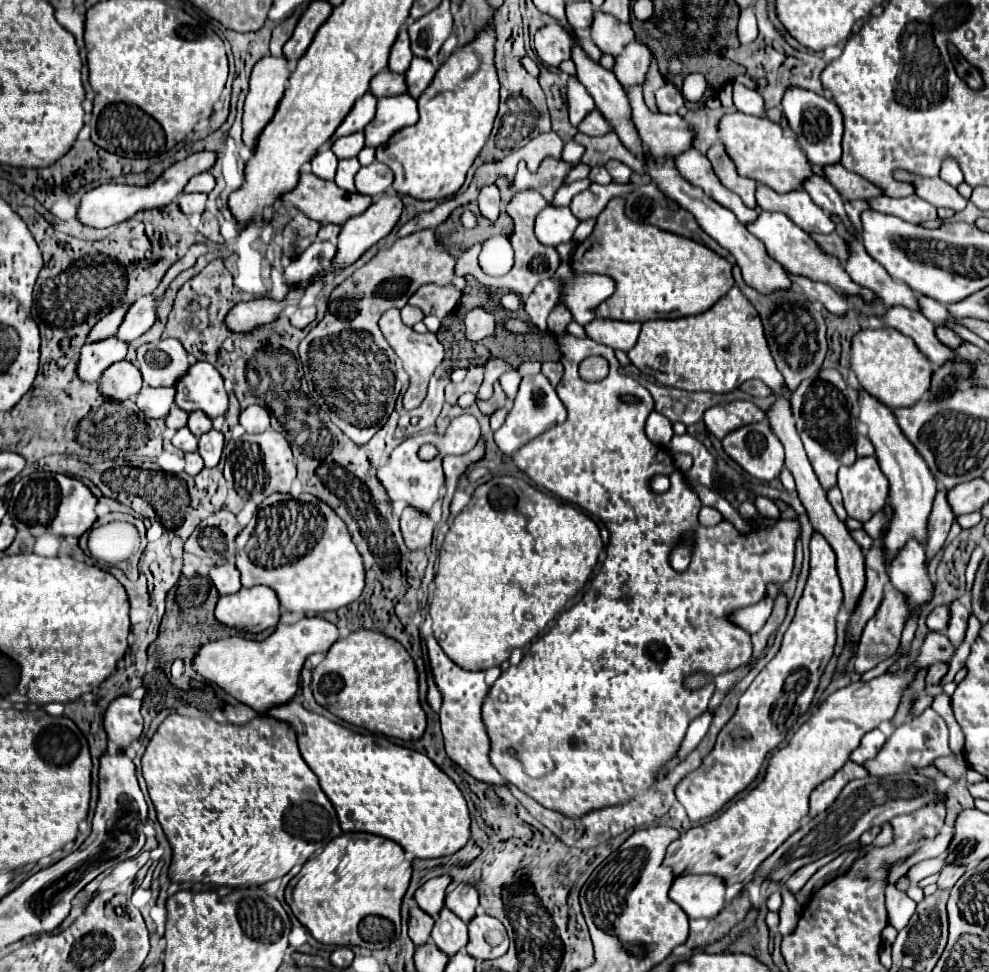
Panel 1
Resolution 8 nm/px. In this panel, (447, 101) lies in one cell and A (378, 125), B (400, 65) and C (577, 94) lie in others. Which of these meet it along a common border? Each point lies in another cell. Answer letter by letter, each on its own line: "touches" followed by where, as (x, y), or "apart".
A: touches (403, 127)
B: apart
C: apart

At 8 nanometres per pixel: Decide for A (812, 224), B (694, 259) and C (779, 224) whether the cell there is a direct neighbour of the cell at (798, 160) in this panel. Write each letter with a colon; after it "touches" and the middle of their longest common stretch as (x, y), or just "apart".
A: touches (776, 190)
B: apart
C: apart

